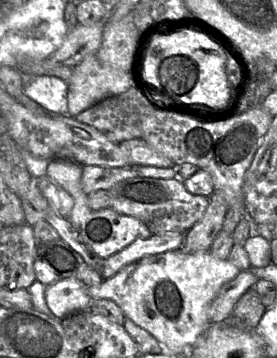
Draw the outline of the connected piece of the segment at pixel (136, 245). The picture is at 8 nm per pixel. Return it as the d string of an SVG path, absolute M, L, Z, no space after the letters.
M174 231L151 235L147 239L137 239L120 252L106 258L100 275L103 280L106 280L125 266L144 257L181 249L185 235L185 232Z

